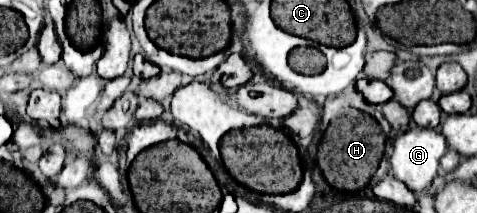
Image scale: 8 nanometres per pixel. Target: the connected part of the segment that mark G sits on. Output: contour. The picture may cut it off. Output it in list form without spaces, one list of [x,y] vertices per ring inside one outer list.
[[[411,128],[393,140],[393,154],[389,158],[391,172],[401,180],[409,190],[421,192],[431,186],[439,172],[439,160],[447,152],[445,136],[435,128]]]

